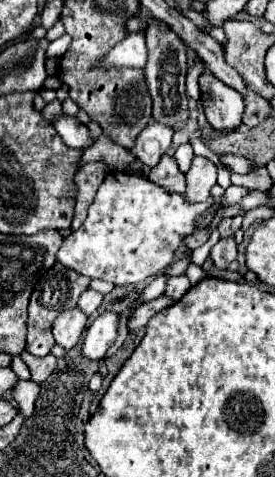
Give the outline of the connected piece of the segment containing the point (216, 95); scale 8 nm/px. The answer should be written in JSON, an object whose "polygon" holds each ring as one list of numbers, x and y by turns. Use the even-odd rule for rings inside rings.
{"polygon":[[211,71,199,77,199,89,205,117,215,131,231,131,241,123,243,97,235,89,221,83]]}

